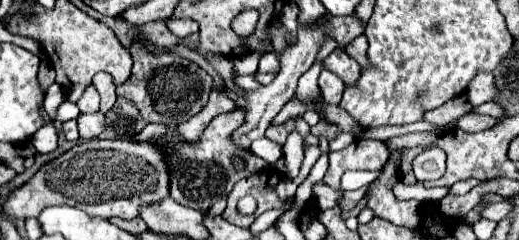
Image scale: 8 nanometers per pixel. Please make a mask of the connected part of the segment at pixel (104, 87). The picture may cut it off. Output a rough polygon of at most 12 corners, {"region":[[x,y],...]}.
{"region":[[96,73],[92,83],[102,97],[100,113],[116,101],[116,85],[108,73]]}

